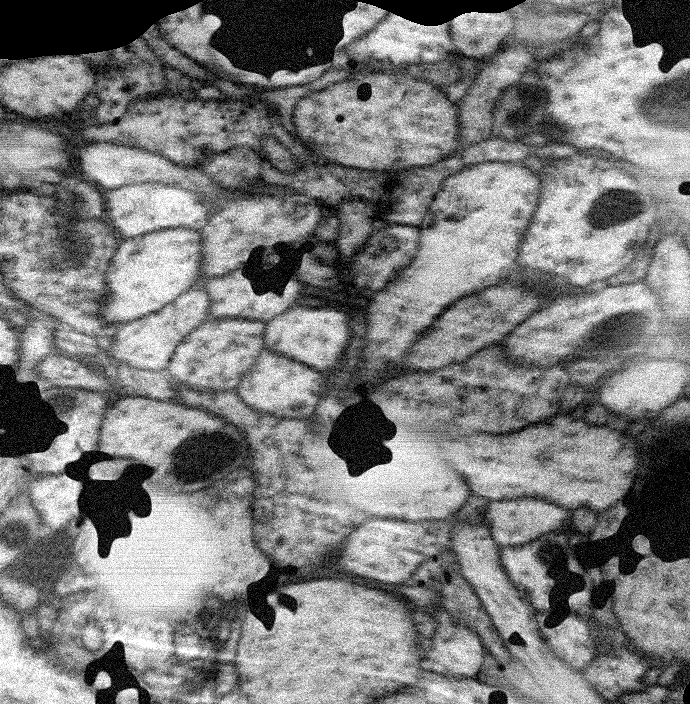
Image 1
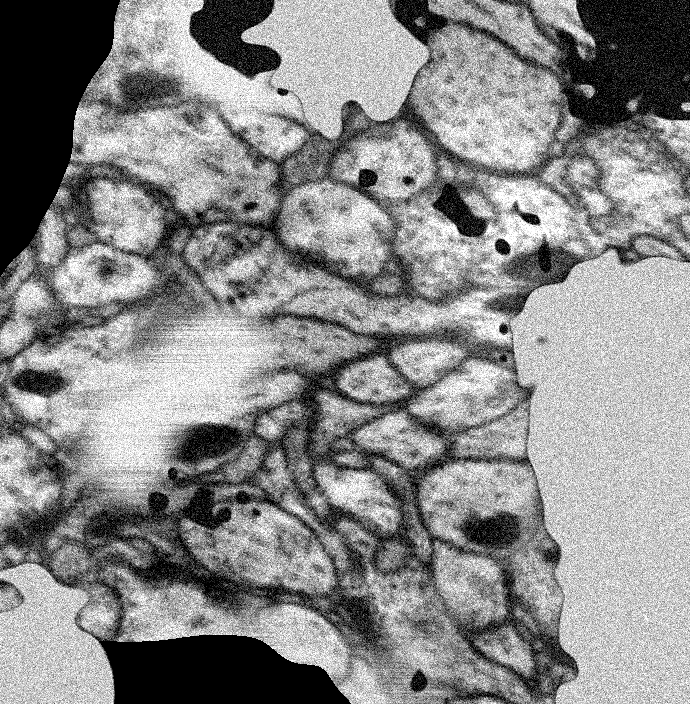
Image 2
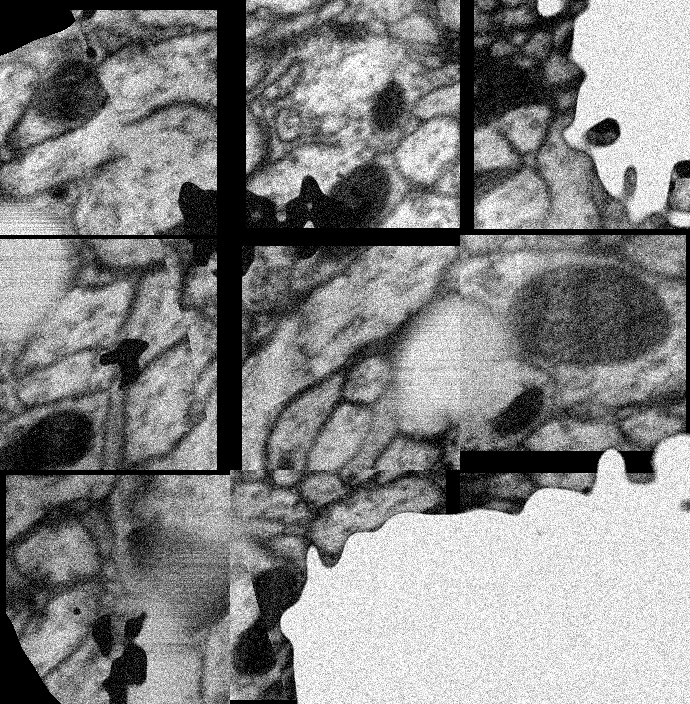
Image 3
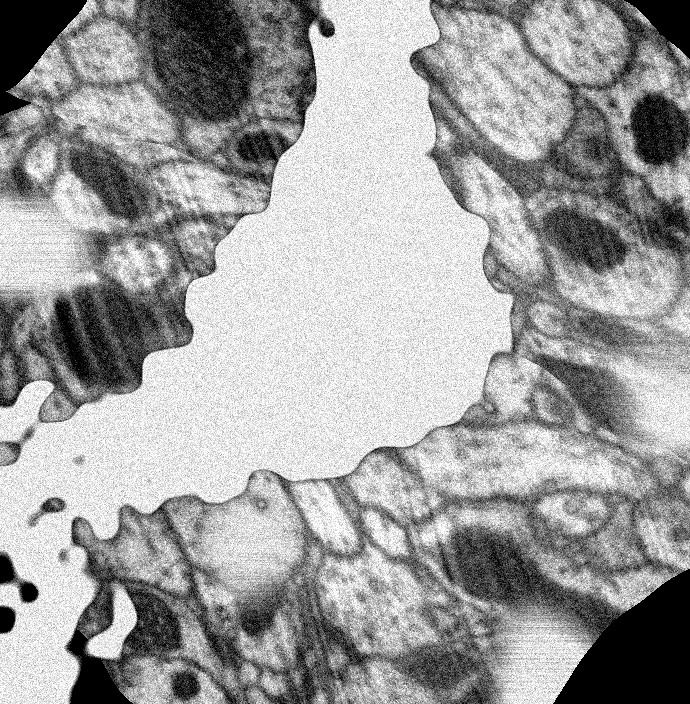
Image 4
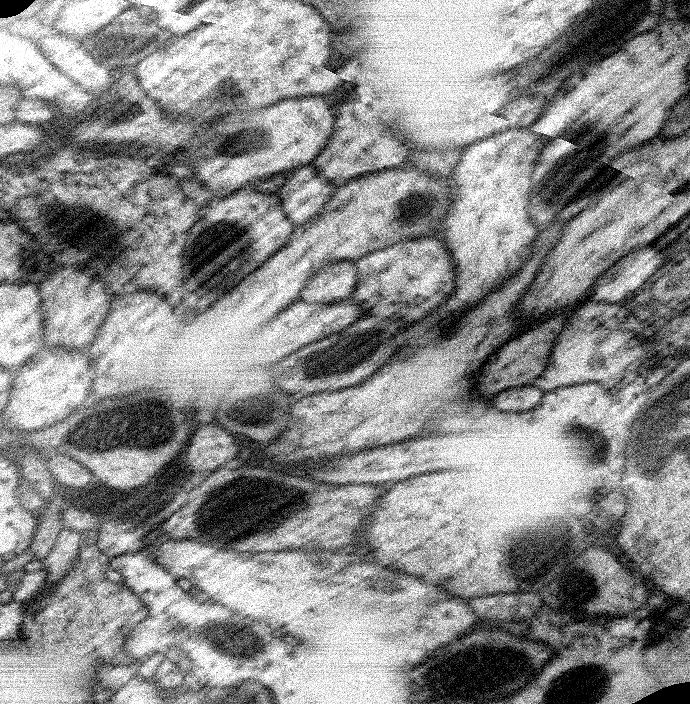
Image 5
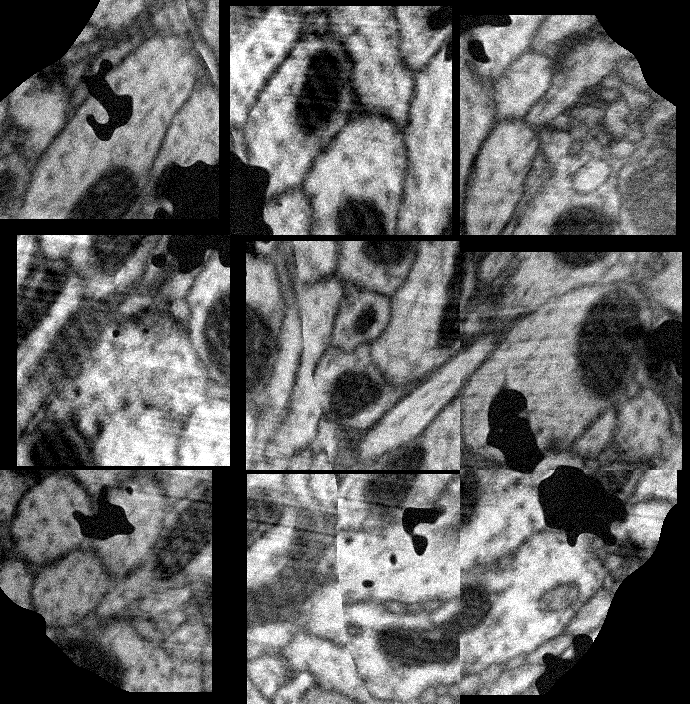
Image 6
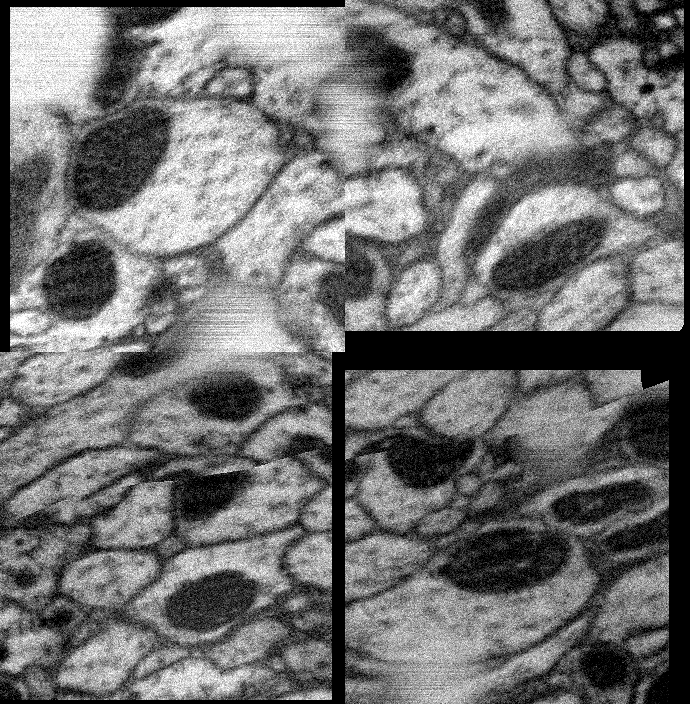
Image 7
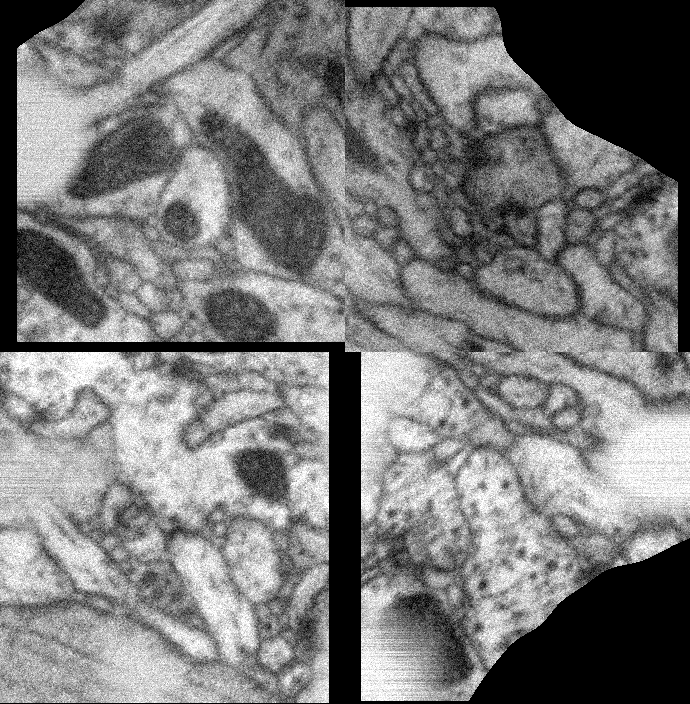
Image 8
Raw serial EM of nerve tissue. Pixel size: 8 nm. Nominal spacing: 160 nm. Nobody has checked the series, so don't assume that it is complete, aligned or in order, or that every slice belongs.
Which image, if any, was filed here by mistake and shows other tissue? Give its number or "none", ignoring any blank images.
8

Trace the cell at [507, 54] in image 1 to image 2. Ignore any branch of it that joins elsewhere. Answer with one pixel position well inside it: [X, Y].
[175, 502]

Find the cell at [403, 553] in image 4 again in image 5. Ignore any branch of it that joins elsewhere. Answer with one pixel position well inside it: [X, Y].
[513, 401]

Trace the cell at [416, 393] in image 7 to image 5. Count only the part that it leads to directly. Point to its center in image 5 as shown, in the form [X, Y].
[299, 325]

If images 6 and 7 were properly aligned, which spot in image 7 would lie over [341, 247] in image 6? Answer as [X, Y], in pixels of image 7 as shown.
[285, 415]

